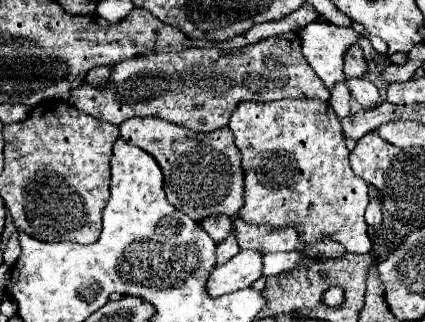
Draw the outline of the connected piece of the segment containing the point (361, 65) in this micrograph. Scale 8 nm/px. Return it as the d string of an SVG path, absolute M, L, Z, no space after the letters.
M352 46L346 52L346 62L344 62L344 74L348 78L362 78L368 70L368 62L364 60L362 48L360 46Z

